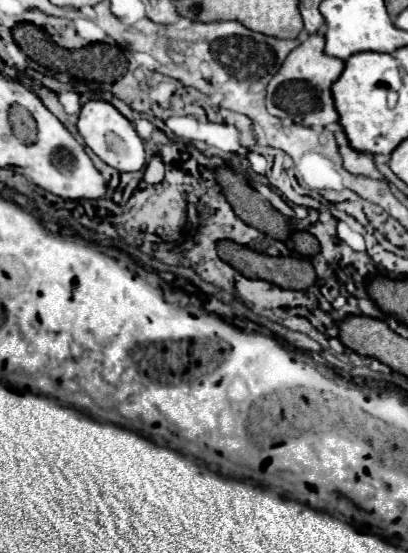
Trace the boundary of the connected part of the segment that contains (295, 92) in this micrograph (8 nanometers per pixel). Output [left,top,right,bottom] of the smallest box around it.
[265,34,345,126]

